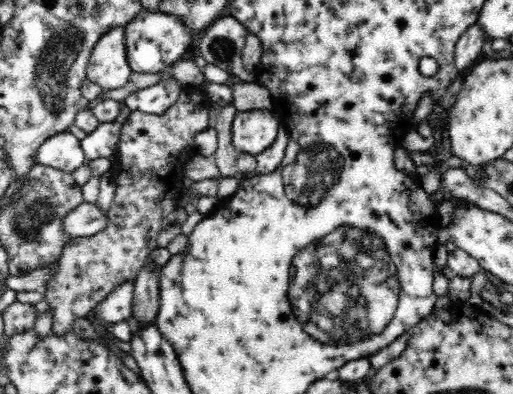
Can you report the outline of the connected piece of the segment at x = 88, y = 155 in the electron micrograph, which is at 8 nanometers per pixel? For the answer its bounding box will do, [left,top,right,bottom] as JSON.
[81,106,133,164]

